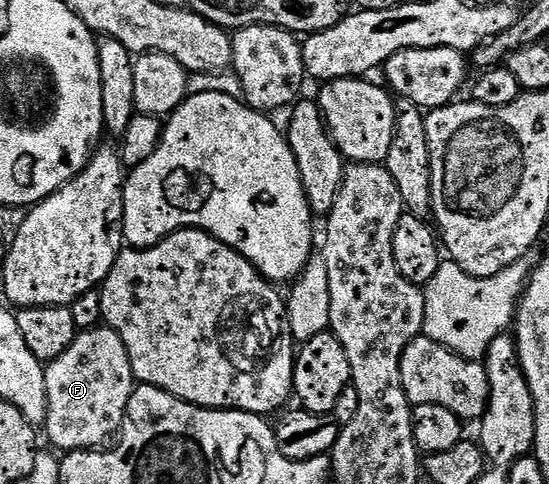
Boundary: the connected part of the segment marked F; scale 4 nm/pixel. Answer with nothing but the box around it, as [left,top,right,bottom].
[42,324,134,452]

